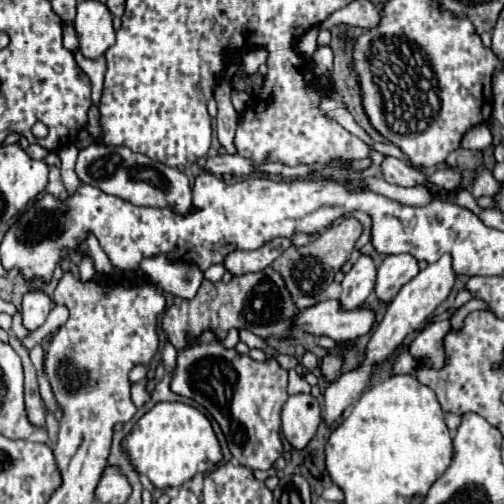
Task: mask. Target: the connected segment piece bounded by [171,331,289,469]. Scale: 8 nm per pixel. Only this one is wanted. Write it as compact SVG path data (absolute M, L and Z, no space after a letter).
M205 331L205 335L197 339L197 343L191 343L189 347L177 353L177 367L173 371L171 391L197 401L201 407L205 407L213 415L213 419L221 425L227 437L231 455L243 467L269 469L281 455L283 443L281 443L281 433L279 433L281 431L279 413L289 395L287 395L287 371L277 363L275 357L269 357L267 361L253 361L249 355L241 355L235 349L225 349L221 341L213 339L213 331Z

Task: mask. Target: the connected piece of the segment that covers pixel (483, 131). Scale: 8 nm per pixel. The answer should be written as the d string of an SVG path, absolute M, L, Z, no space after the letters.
M479 123L475 127L471 127L463 139L461 139L461 147L465 149L485 149L491 145L491 131L487 127L487 123Z

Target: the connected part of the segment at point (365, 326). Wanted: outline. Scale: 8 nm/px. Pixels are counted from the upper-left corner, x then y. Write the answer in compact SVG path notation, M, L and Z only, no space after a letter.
M321 301L295 315L293 329L301 329L315 337L327 335L333 341L349 341L369 333L375 313L369 309L341 311L339 301Z

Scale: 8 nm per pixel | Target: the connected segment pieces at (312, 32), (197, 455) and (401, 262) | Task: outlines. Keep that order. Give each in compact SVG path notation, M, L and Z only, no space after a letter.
M319 25L312 27L302 35L299 39L297 39L297 43L295 43L295 48L297 51L306 58L311 58L315 50L317 49L317 37L319 34Z
M157 403L137 421L123 447L133 467L147 475L157 489L181 487L197 473L211 471L223 459L211 421L187 403Z
M389 255L377 269L375 293L381 303L391 303L399 289L419 273L417 259L413 255Z

